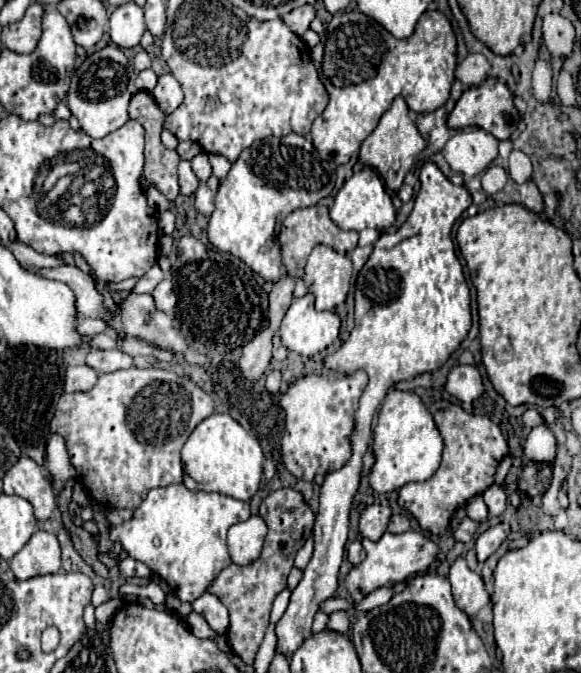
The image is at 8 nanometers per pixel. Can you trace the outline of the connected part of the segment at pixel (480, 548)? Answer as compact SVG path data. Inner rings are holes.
M500 522L496 526L490 526L486 532L482 532L476 540L476 554L478 554L478 562L486 562L488 556L492 556L498 546L506 540L506 536L510 534L510 526L506 522Z

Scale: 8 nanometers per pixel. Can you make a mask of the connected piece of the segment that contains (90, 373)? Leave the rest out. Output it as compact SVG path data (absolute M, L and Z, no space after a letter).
M86 364L68 366L66 376L64 376L64 390L66 392L88 392L90 388L94 388L96 380L98 380L98 374L90 366Z

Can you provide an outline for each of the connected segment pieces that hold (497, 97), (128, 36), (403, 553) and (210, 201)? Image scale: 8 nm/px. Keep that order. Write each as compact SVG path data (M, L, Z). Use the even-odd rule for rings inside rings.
M486 78L480 86L472 86L460 96L454 110L448 116L448 126L450 128L478 126L478 128L484 128L486 132L490 132L492 136L496 136L498 140L508 140L512 136L512 132L516 130L518 120L520 120L512 100L514 100L514 96L504 82L500 82L496 78Z
M134 2L118 6L110 16L110 38L120 48L138 46L144 30L144 10Z
M408 530L404 534L386 532L378 542L372 542L362 536L358 536L358 540L362 542L362 546L366 550L366 560L362 564L358 564L356 568L352 568L350 574L346 576L346 588L348 588L350 596L354 598L354 602L360 602L368 592L376 590L376 588L382 588L382 586L390 588L392 584L398 584L398 582L406 580L408 576L424 574L440 552L440 548L434 540L430 540L428 536L422 536L420 532L414 532L414 530Z
M202 182L198 186L198 190L196 190L194 196L196 196L196 208L198 208L198 212L202 212L204 216L210 216L212 210L214 210L214 194L206 186L206 182Z

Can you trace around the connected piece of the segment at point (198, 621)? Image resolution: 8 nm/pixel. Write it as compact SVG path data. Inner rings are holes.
M190 612L190 616L186 618L186 626L190 628L190 632L198 638L204 638L204 640L216 640L218 638L218 632L212 630L208 626L208 622L204 620L204 616L200 616L198 612Z

